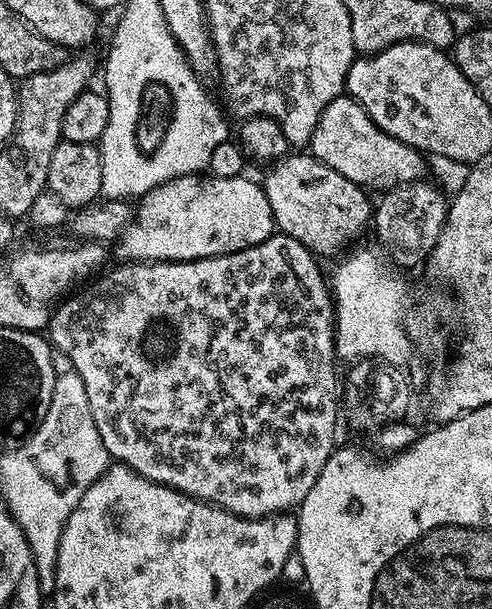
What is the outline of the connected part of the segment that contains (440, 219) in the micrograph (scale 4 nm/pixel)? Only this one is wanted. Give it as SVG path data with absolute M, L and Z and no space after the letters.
M430 179L403 181L401 185L385 190L379 197L382 198L379 201L377 198L372 209L372 233L374 229L378 236L377 244L399 270L414 269L421 261L423 264L429 258L432 247L436 247L436 239L440 239L440 231L450 210L448 197Z

